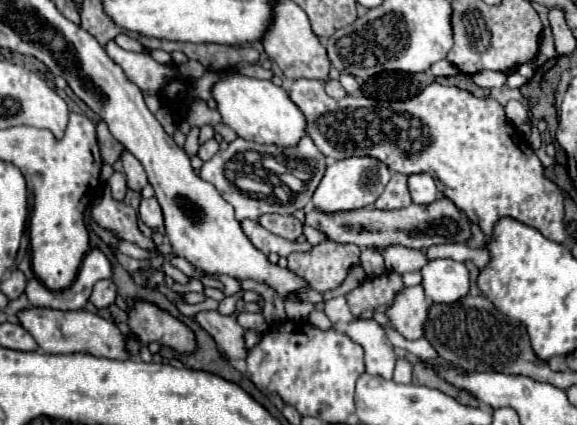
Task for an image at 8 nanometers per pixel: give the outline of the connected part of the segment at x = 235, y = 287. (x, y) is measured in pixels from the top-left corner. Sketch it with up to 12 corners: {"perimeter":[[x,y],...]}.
{"perimeter":[[224,274],[211,277],[223,283],[225,296],[234,295],[242,289],[241,283]]}

